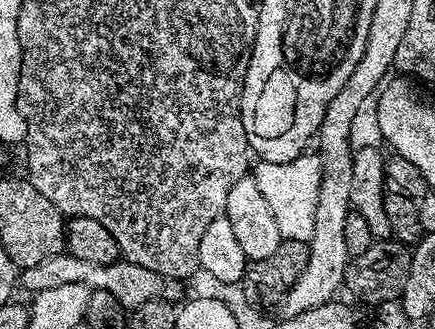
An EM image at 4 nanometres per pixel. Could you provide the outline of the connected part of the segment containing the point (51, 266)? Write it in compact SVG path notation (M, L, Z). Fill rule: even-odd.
M69 251L60 255L52 255L52 259L46 259L35 267L21 270L20 283L30 290L30 293L37 293L51 287L61 287L68 283L80 283L87 285L92 291L108 291L121 303L123 309L129 311L140 307L140 303L148 303L152 299L162 297L165 294L167 278L161 277L156 271L148 271L148 267L140 267L136 263L119 259L108 265L102 263L87 263L84 259L76 259Z

